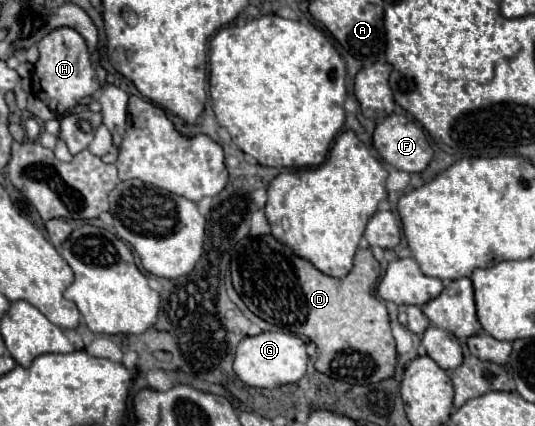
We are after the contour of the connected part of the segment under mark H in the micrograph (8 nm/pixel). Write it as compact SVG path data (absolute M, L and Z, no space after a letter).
M59 27L59 29L51 31L37 43L37 49L39 49L39 59L35 63L33 81L43 91L41 97L45 99L47 107L53 113L65 113L65 111L73 109L83 97L97 93L99 81L97 81L93 65L91 65L85 39L75 29Z

